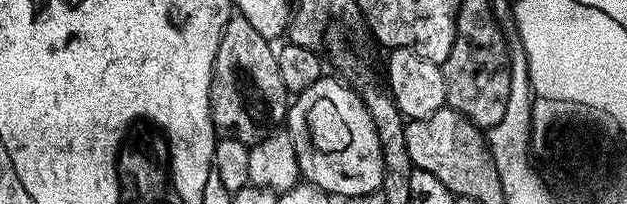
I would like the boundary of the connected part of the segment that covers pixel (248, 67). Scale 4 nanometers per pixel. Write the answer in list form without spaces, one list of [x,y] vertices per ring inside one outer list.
[[[242,16],[229,17],[222,31],[208,94],[213,125],[223,136],[238,139],[243,145],[259,145],[285,124],[290,95],[278,71],[276,49]]]

